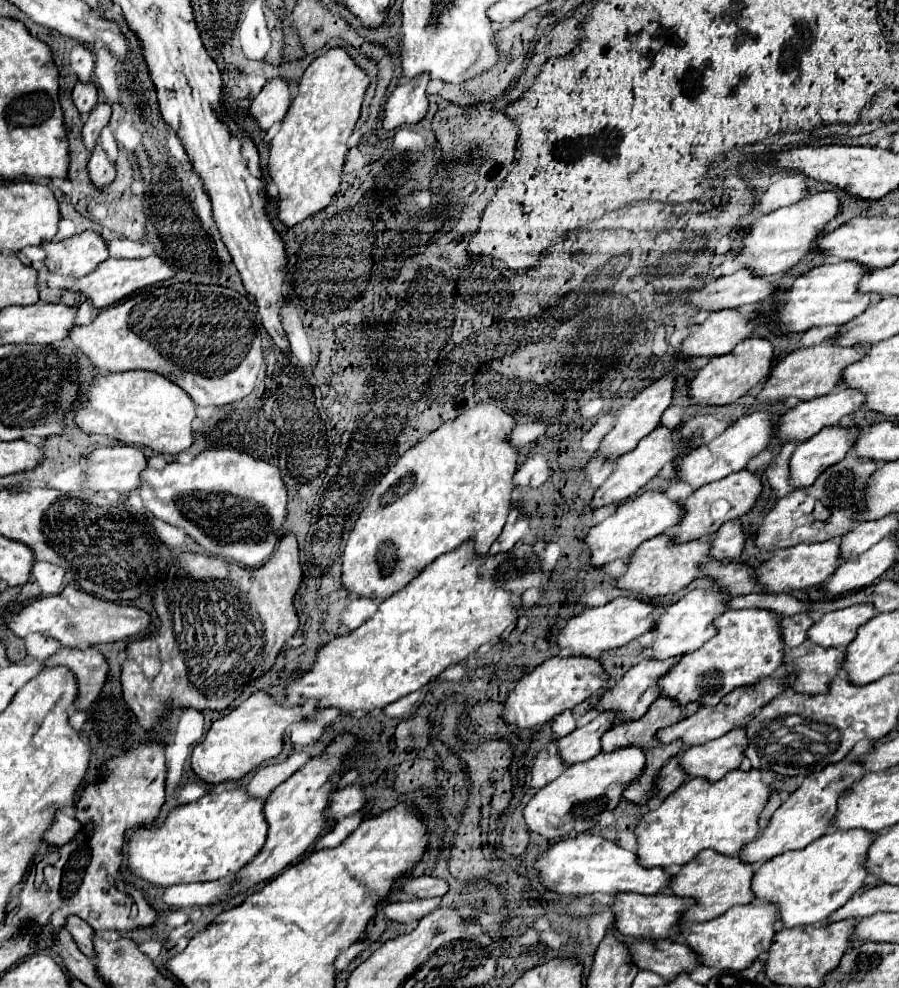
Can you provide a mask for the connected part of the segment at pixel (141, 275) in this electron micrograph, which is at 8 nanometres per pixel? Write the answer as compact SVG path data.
M144 257L144 259L106 259L104 263L98 265L98 269L82 279L76 279L76 283L70 287L72 291L80 291L84 293L96 307L110 307L126 297L130 297L132 293L156 285L160 281L166 281L174 277L174 267L160 259L160 257Z

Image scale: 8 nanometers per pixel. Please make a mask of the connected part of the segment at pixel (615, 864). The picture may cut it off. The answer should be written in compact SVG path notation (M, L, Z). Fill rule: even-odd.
M578 835L572 839L562 839L552 845L536 863L542 883L556 891L568 895L592 895L592 893L640 893L658 895L670 883L672 875L662 867L642 867L638 855L622 849L616 841L608 841L596 835Z

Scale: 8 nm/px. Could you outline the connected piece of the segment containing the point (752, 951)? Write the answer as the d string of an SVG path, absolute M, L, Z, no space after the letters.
M756 901L748 905L736 905L728 909L724 915L702 921L702 923L684 923L684 939L692 949L698 953L700 963L704 961L706 967L718 967L718 969L746 969L756 961L758 957L766 955L772 937L774 937L774 927L780 921L780 913L776 913L776 905L770 901Z

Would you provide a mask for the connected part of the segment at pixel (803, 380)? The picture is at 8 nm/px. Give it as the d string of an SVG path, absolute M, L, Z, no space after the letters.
M828 337L818 345L812 347L802 347L792 353L788 353L770 373L766 379L764 387L758 391L758 401L760 403L770 403L776 399L786 399L786 397L798 397L802 401L814 399L828 395L832 391L840 389L840 373L852 365L852 361L860 361L864 355L864 345L854 345L854 347L842 347L838 343L838 337Z

